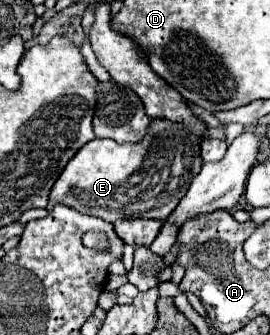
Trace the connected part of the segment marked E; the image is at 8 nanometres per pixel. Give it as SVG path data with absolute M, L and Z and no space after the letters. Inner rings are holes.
M151 118L149 134L145 134L145 138L141 138L139 142L117 144L111 138L93 138L91 142L87 142L87 146L83 146L69 160L69 164L65 166L65 170L61 172L61 176L57 178L57 182L51 188L47 206L51 208L53 204L65 204L81 214L97 216L107 222L115 222L121 218L165 220L171 216L171 210L175 210L175 206L179 204L179 198L185 196L191 178L195 178L195 174L203 166L203 162L199 158L199 144L201 144L201 136L187 130L185 124L163 120L163 118ZM177 160L181 160L185 166L179 176L177 176L177 172L173 174L173 164Z

